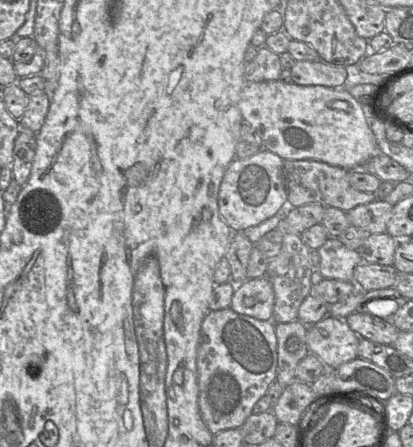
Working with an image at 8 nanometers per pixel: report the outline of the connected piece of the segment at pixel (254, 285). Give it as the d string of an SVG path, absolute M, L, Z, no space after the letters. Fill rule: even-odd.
M267 277L247 279L236 284L230 308L241 315L262 321L271 321L275 304L275 292Z

